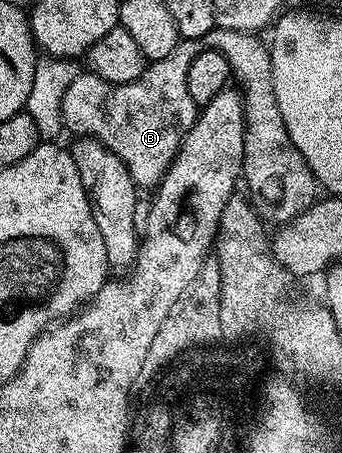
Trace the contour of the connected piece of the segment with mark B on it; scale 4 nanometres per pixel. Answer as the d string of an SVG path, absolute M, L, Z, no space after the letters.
M215 26L201 40L179 39L168 58L147 63L140 78L127 84L107 84L93 72L83 71L72 86L68 86L68 94L64 96L63 125L69 131L71 128L78 132L74 134L90 135L101 140L106 148L112 150L112 154L121 158L139 189L153 189L161 184L170 163L178 155L182 139L198 119L199 105L194 104L188 94L188 66L192 66L192 58L196 58L196 54L208 48L216 50L224 54L237 87L247 97L254 96L252 120L258 123L258 168L253 169L252 175L258 180L258 200L253 206L257 208L262 204L257 209L262 220L275 220L275 225L281 226L315 203L319 199L320 188L308 179L304 158L300 150L296 150L284 126L274 93L270 50L267 41L260 37L253 32Z

